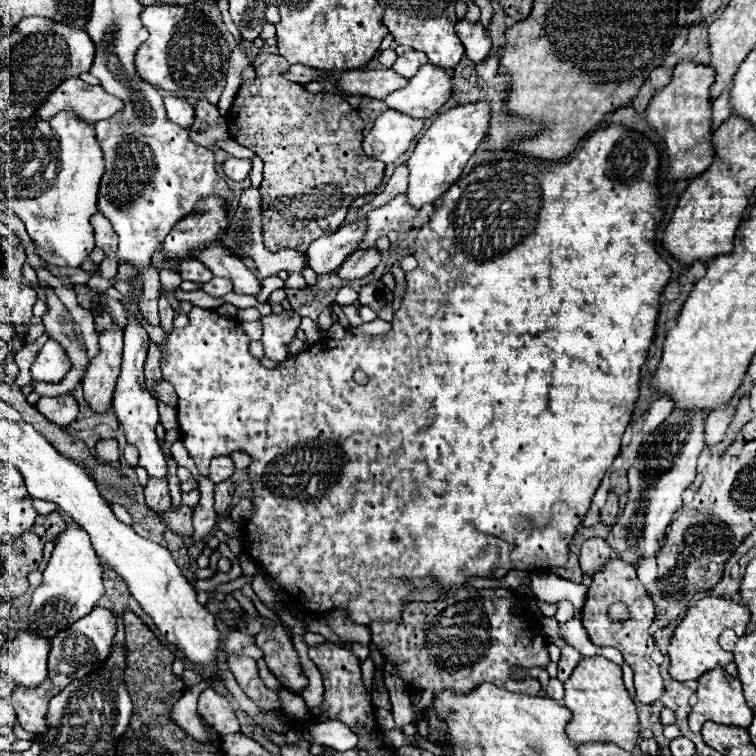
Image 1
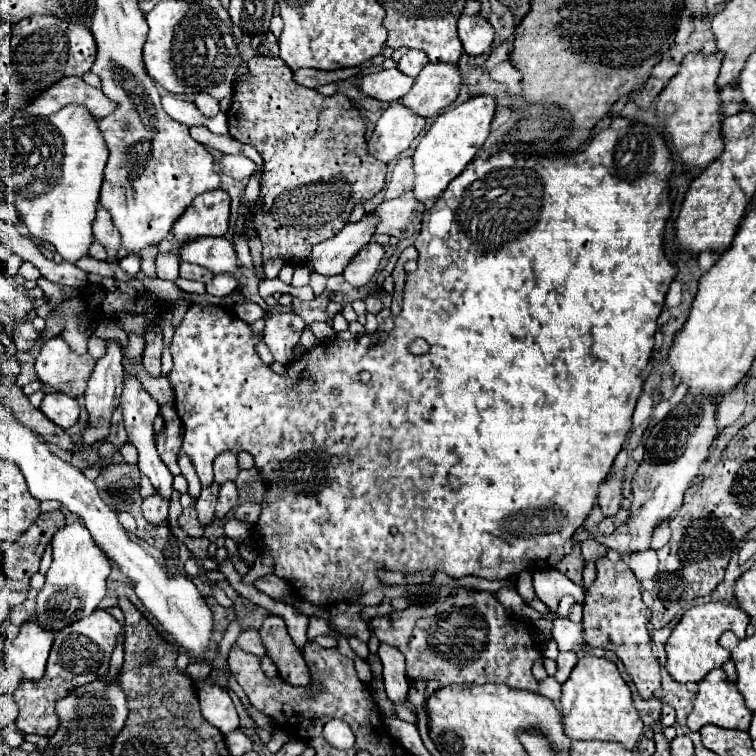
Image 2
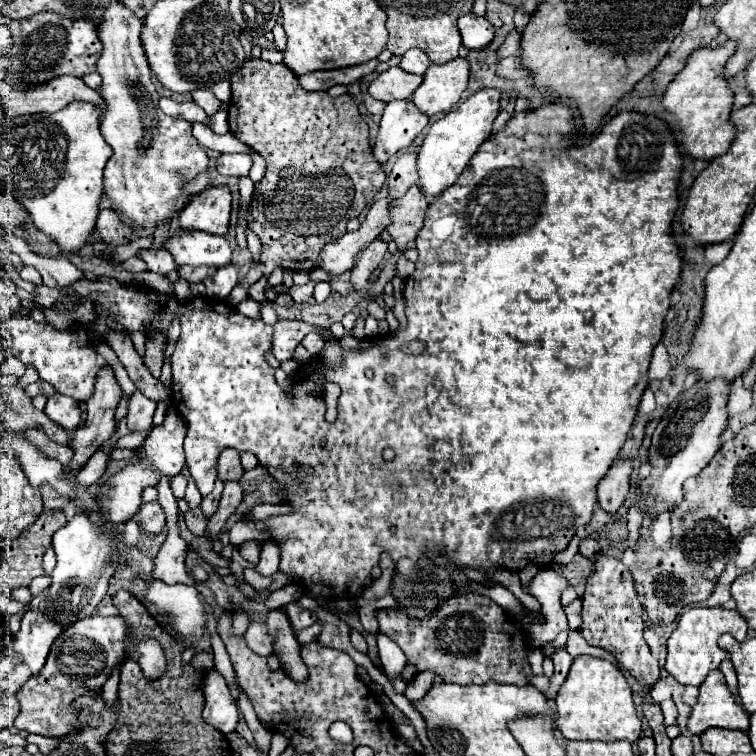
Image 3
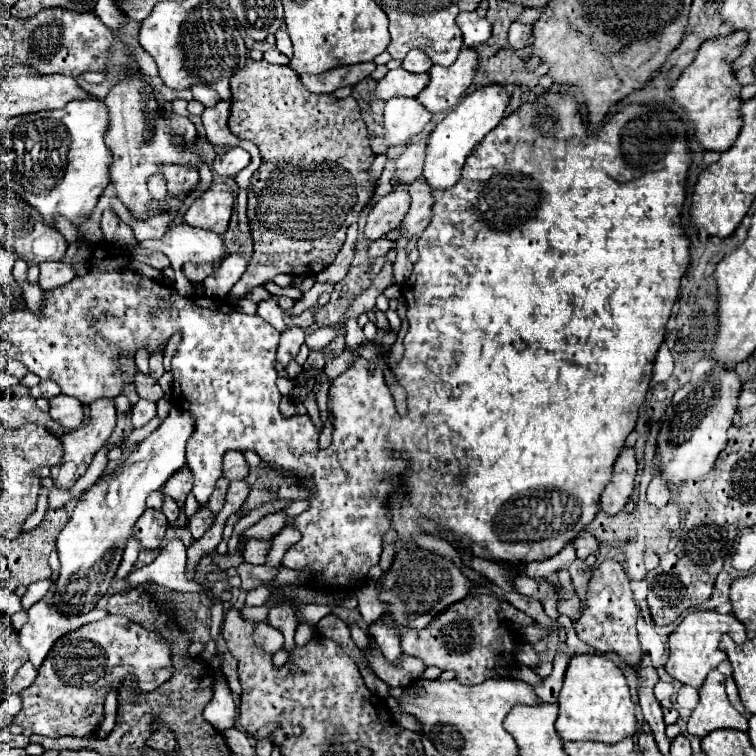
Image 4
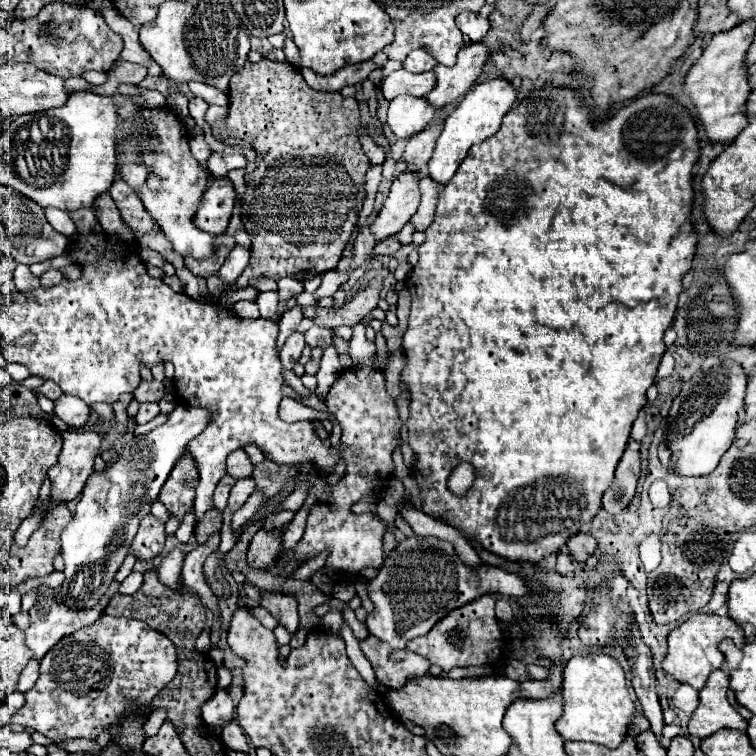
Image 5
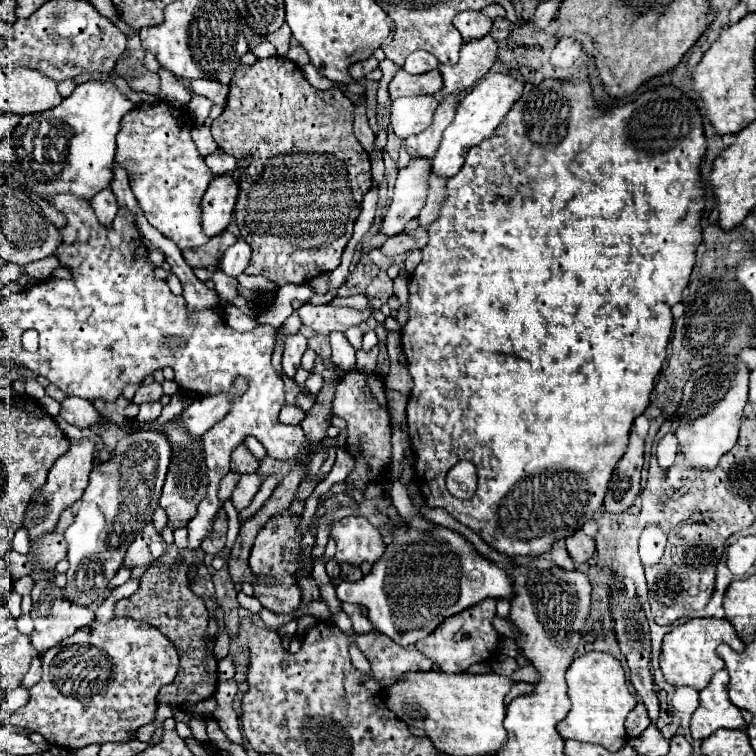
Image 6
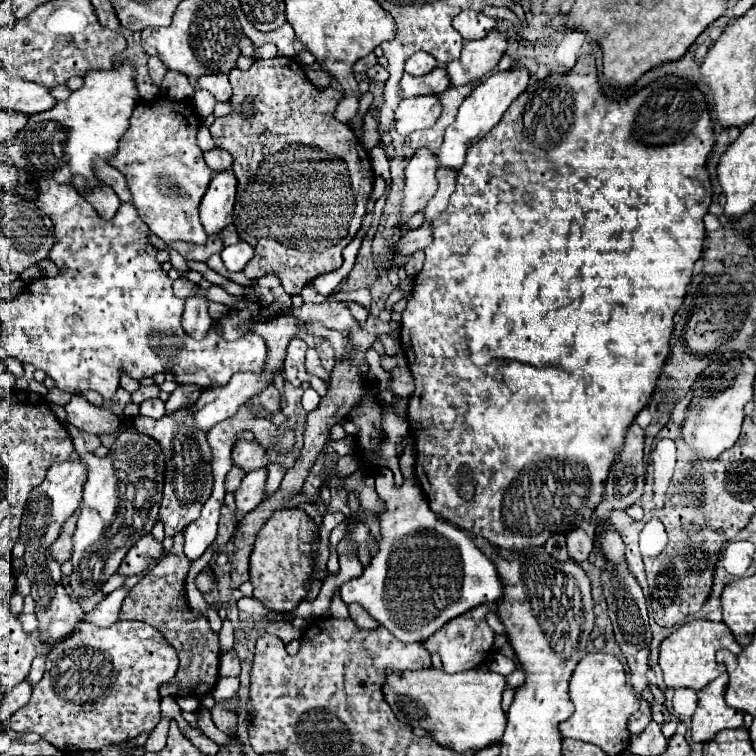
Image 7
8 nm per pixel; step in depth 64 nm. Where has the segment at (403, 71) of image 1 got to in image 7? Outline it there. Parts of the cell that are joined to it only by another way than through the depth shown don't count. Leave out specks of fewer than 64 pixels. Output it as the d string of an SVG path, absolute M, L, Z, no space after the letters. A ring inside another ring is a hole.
M416 52L406 60L406 72L412 76L424 76L434 68L436 68L436 60L428 52Z

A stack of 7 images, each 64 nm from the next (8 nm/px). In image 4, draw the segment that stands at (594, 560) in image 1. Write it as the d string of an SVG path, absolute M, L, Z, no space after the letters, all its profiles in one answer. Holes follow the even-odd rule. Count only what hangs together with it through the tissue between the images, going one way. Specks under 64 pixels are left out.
M582 532L576 540L574 540L574 548L576 548L576 556L578 558L582 558L582 560L586 560L590 554L596 554L598 552L598 540L592 536L592 534L588 534L588 532Z

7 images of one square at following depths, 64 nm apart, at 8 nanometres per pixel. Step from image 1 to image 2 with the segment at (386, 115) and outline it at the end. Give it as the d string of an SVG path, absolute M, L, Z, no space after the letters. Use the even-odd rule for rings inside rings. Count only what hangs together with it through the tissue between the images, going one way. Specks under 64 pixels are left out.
M392 102L376 122L376 128L368 140L368 154L380 162L392 162L406 152L412 140L424 130L426 120L408 112L408 108Z

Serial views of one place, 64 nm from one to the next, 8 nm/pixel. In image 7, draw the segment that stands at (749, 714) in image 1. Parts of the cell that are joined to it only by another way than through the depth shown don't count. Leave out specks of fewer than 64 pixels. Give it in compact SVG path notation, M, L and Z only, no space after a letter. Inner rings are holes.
M724 672L698 692L698 708L692 716L692 740L694 742L708 742L720 730L726 730L726 728L742 728L742 712L726 704L726 698L724 698L726 684L728 684L728 674Z

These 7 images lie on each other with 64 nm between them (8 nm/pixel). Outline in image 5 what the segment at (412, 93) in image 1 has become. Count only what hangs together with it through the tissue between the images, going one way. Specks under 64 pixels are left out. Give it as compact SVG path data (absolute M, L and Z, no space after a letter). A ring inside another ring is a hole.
M470 44L458 52L458 62L450 68L436 66L436 86L424 96L436 110L458 102L482 74L482 66L488 60L488 48L484 44Z

